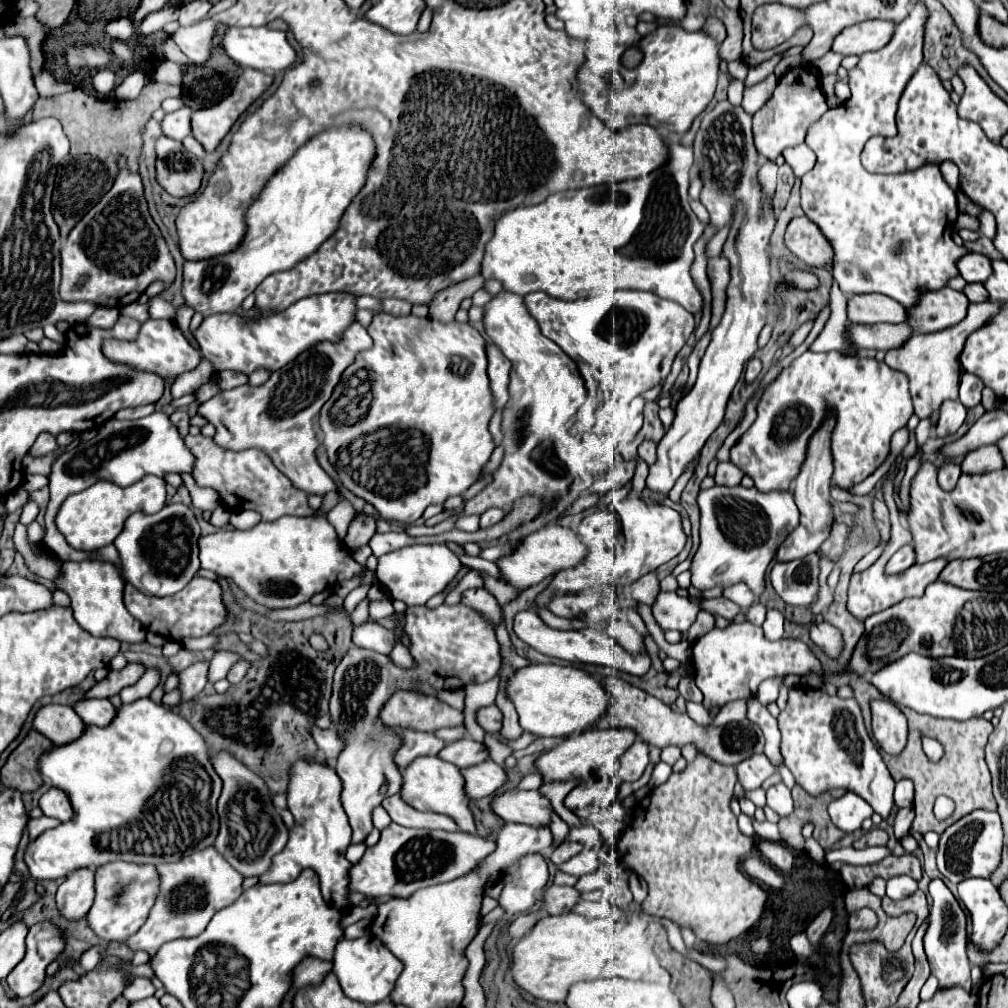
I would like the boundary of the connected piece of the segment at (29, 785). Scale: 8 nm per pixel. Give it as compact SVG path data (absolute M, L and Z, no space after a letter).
M31 729L3 765L1 785L13 787L21 793L37 791L43 785L43 779L37 771L37 759L47 749L53 749L53 743L47 737L43 737L39 731Z

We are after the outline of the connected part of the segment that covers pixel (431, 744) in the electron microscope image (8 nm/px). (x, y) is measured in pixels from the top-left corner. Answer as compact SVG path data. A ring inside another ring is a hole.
M399 727L395 731L401 733L403 739L403 747L397 751L395 757L399 769L405 769L413 759L421 755L437 755L445 747L445 741L437 739L435 733L421 733L421 731L399 729Z

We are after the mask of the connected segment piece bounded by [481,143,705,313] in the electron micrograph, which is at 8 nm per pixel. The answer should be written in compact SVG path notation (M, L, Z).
M669 143L669 161L643 179L623 181L619 185L599 185L589 189L569 189L549 195L543 203L517 207L495 223L495 233L485 247L481 275L497 279L517 295L543 291L555 299L583 299L607 295L607 292L639 289L675 301L691 313L701 311L703 297L689 275L693 263L693 245L703 235L705 225L689 207L687 187L693 149L679 143Z

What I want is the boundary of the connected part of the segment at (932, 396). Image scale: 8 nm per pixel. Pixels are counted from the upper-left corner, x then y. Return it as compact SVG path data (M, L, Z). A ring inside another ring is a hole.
M987 301L985 303L971 303L967 309L967 315L965 315L965 321L961 321L949 329L941 329L937 333L913 335L913 337L909 337L909 341L905 341L905 345L887 351L885 363L909 377L915 415L919 419L931 417L941 407L941 403L945 399L957 399L959 379L961 379L959 353L963 349L963 343L969 337L969 333L979 329L993 313L997 313L997 309L999 309L997 303L987 303Z

